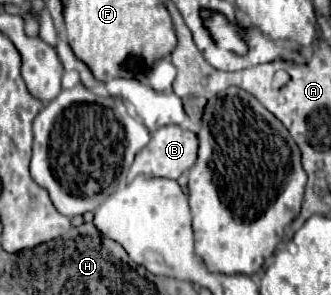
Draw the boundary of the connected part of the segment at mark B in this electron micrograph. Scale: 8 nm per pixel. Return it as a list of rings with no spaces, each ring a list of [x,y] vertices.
[[[179,125],[161,127],[151,135],[151,141],[135,157],[129,179],[137,175],[179,179],[181,173],[189,171],[197,159],[199,139],[193,131],[185,131]]]

